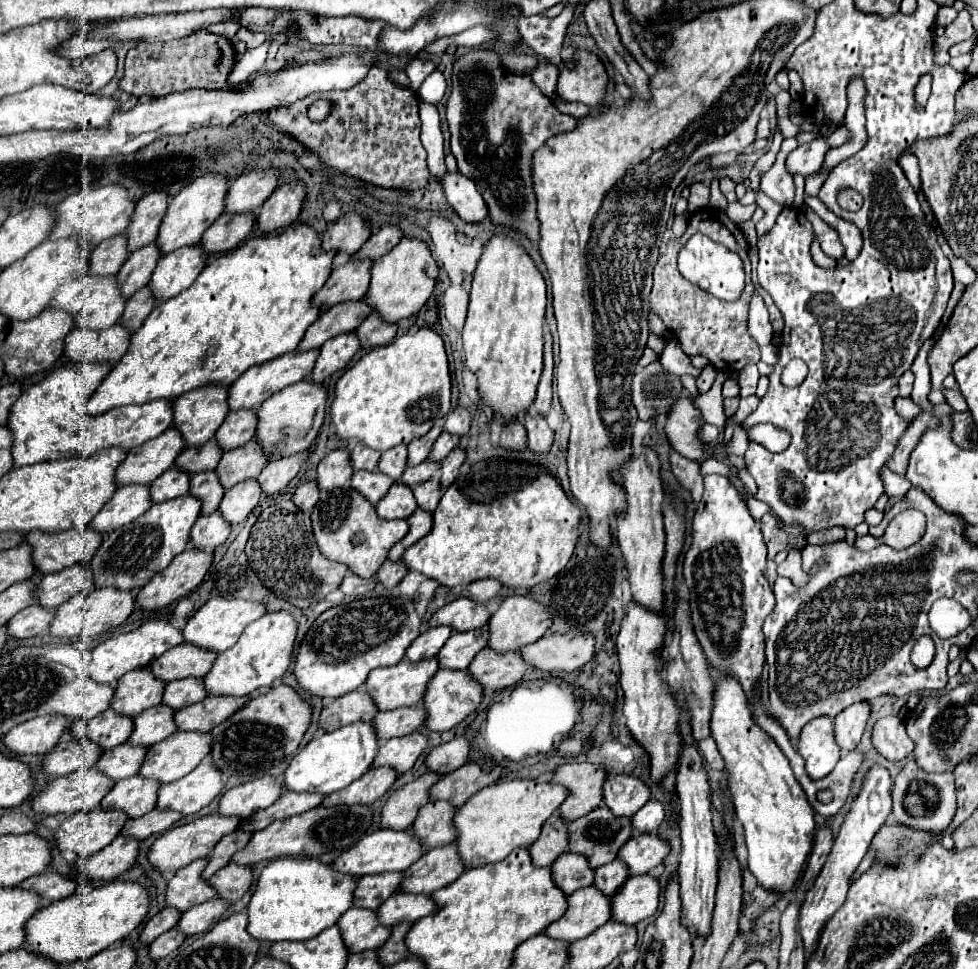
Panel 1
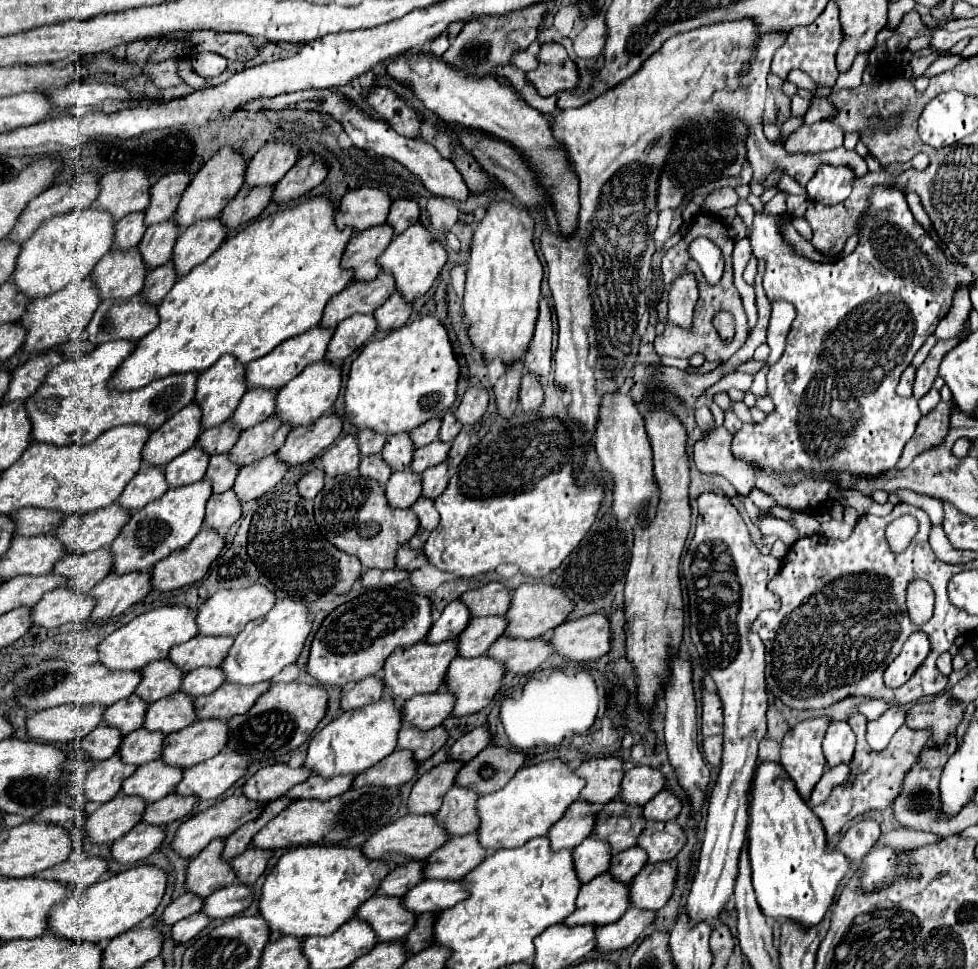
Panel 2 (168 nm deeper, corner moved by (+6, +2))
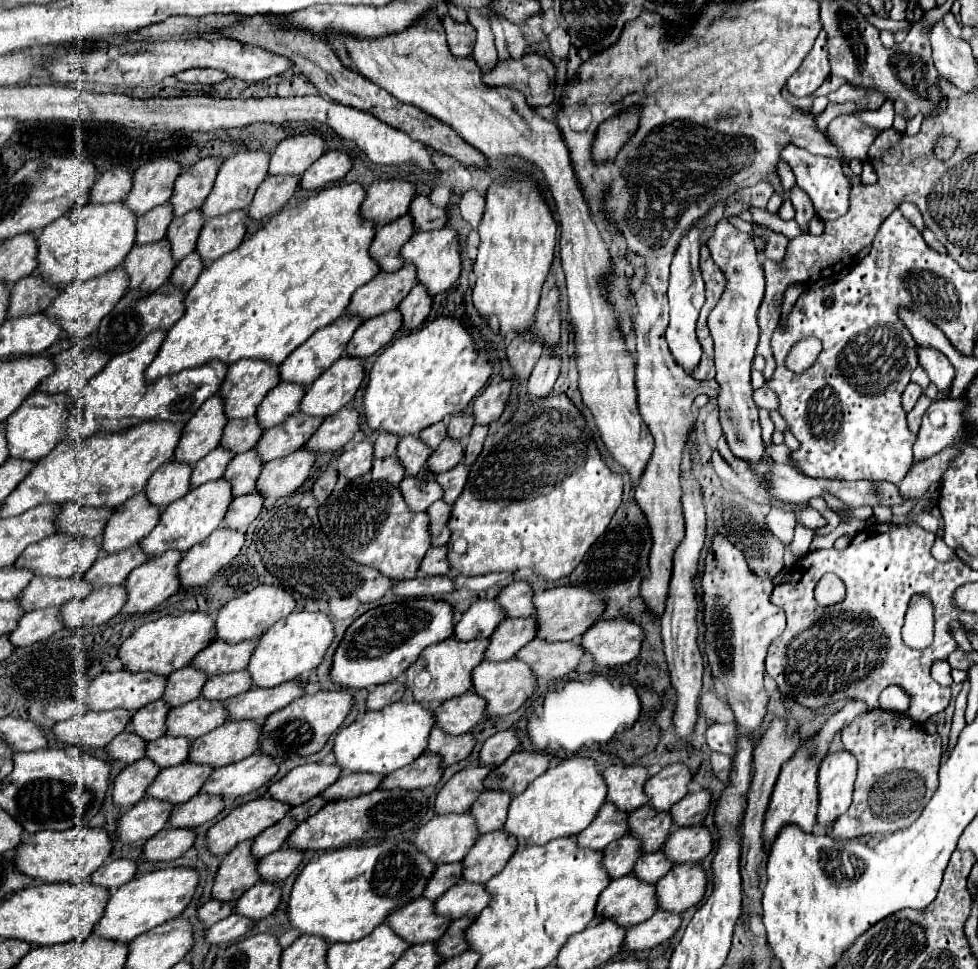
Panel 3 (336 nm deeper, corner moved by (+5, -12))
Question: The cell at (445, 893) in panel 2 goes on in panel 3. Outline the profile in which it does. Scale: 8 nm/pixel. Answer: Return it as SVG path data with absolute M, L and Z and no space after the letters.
M456 883L444 895L434 901L434 911L442 917L460 919L464 915L476 917L490 901L484 885L478 883Z

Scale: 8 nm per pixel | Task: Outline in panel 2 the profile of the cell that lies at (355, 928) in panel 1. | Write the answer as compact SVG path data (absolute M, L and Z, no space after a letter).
M383 895L367 899L359 907L357 917L369 921L379 941L403 939L415 927L417 921L417 915L403 907L401 897L383 897Z

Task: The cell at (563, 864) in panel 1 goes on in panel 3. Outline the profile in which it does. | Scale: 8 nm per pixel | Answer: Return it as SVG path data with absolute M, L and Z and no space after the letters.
M626 833L624 837L616 839L612 845L604 849L600 865L604 867L610 879L618 879L632 871L638 857L640 857L640 843Z

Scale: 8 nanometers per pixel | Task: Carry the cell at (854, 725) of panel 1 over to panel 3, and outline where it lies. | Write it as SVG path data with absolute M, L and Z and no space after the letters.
M848 751L828 753L818 771L818 823L828 827L852 803L852 789L856 779L856 757Z

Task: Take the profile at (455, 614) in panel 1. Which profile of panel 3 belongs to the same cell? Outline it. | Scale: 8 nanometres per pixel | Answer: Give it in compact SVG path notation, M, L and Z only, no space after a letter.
M514 581L512 585L504 587L496 597L506 617L530 617L534 615L532 605L532 587L528 581Z

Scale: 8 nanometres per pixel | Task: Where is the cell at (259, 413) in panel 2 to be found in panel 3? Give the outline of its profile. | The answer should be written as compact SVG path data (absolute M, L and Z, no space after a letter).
M278 383L256 409L254 417L260 423L260 429L270 429L296 413L304 391L306 389L300 385Z

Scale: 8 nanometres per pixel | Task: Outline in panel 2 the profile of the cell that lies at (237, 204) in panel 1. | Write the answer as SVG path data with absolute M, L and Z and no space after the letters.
M267 143L249 161L245 185L275 185L297 163L299 147L293 143Z

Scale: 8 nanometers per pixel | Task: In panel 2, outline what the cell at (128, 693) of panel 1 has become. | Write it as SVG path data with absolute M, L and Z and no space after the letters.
M169 659L153 661L141 673L143 673L143 681L139 683L139 689L135 689L135 693L139 697L143 697L143 701L147 701L147 703L153 703L161 697L167 697L167 695L173 695L175 691L179 691L183 675L185 675Z

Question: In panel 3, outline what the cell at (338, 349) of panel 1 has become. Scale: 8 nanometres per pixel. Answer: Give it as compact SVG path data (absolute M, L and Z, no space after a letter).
M396 309L364 321L356 329L352 341L346 347L348 357L356 357L356 359L364 361L370 355L374 355L378 349L382 349L394 337L394 333L400 329L400 321L402 319Z

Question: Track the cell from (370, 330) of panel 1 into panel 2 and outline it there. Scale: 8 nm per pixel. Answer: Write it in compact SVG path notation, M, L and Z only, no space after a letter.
M395 291L377 311L377 329L379 331L391 331L391 329L399 329L407 323L407 319L411 317L411 303L407 303L403 299L403 295L399 291Z

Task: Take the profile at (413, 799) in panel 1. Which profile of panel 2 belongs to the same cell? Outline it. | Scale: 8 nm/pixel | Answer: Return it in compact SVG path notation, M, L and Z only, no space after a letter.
M447 761L421 775L407 801L409 813L437 813L443 795L455 785L455 777L461 767L463 763L459 761Z

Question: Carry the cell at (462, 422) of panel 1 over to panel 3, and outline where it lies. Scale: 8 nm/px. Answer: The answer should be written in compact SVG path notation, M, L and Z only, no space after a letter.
M508 381L488 385L474 401L476 425L490 425L492 421L496 421L504 411L508 393L510 393L510 383Z

